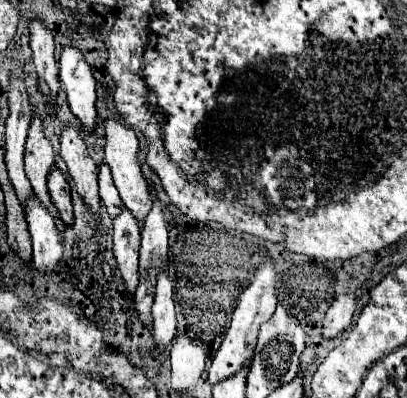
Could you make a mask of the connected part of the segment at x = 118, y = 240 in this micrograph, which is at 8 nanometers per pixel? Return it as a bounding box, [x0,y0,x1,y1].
[113,207,141,293]

